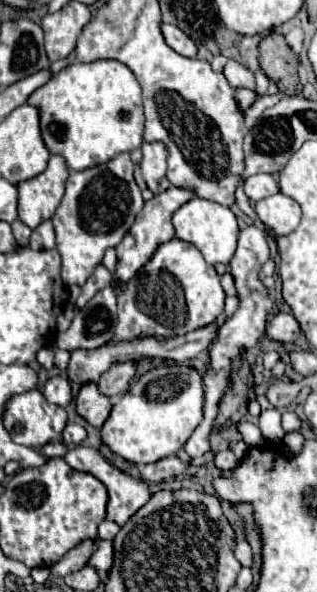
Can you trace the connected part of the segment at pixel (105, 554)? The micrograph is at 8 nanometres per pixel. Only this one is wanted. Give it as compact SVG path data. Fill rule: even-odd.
M99 541L97 549L91 553L87 565L97 569L97 571L109 571L109 567L113 565L113 543L111 541Z

